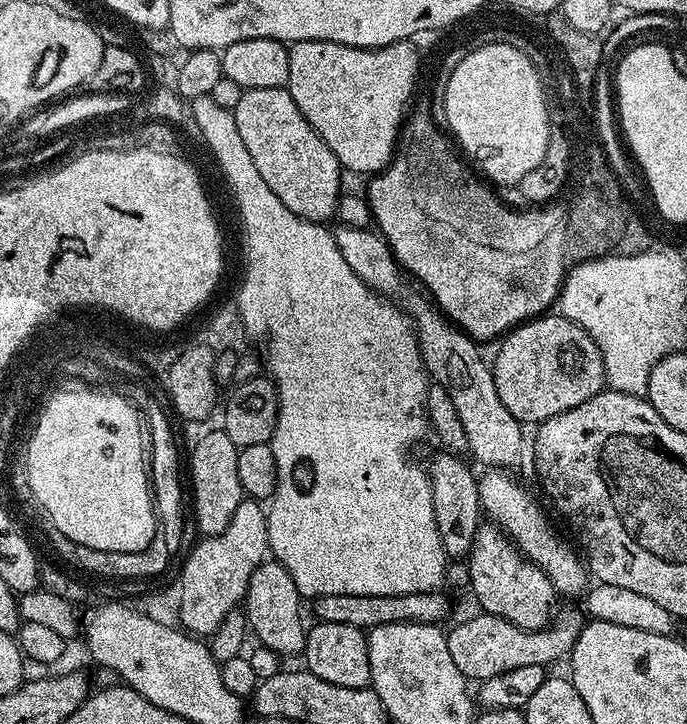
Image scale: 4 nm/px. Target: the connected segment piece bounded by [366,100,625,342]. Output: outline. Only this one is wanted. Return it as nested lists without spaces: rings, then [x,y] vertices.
[[[420,100],[417,104],[415,101],[403,121],[392,162],[383,172],[369,179],[372,181],[368,184],[366,199],[375,227],[392,248],[401,269],[409,277],[417,276],[424,283],[423,291],[431,297],[435,307],[461,332],[485,342],[491,336],[503,337],[513,328],[545,315],[551,309],[548,307],[557,303],[569,272],[579,264],[615,253],[616,242],[623,239],[625,231],[620,228],[620,216],[616,216],[608,204],[592,200],[592,196],[574,206],[570,203],[566,206],[560,198],[547,206],[529,207],[529,212],[507,208],[469,167],[445,129],[436,125],[431,108],[428,100]]]

